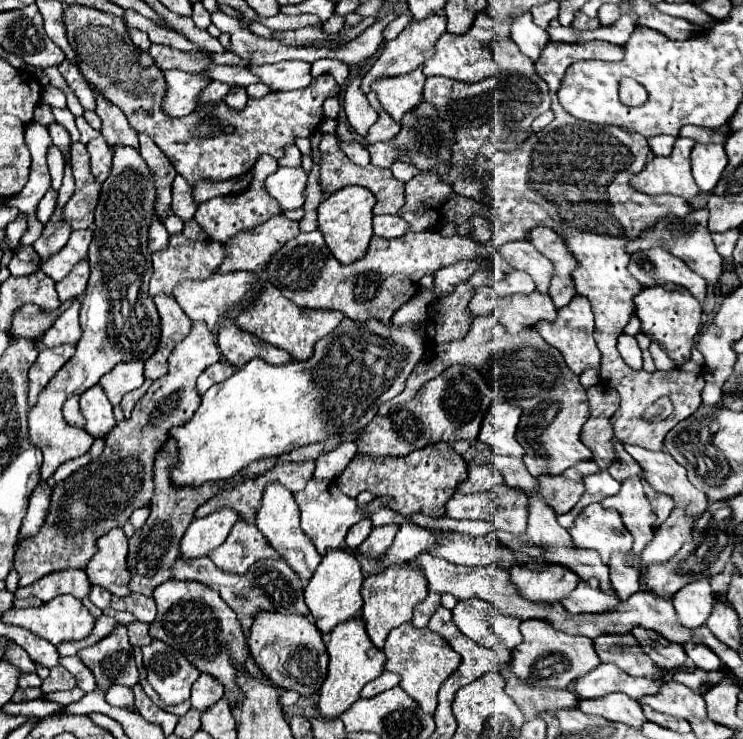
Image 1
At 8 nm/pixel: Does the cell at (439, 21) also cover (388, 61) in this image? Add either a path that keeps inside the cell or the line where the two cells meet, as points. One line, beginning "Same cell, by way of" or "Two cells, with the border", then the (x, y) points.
Same cell, by way of (411, 41)

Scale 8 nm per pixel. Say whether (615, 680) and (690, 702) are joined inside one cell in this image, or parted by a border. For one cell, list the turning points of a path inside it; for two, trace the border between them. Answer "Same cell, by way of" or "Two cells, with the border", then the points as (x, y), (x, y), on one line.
Two cells, with the border (639, 701), (640, 697), (646, 695), (653, 695), (659, 692), (661, 688), (663, 688), (665, 684), (667, 684), (669, 679)

